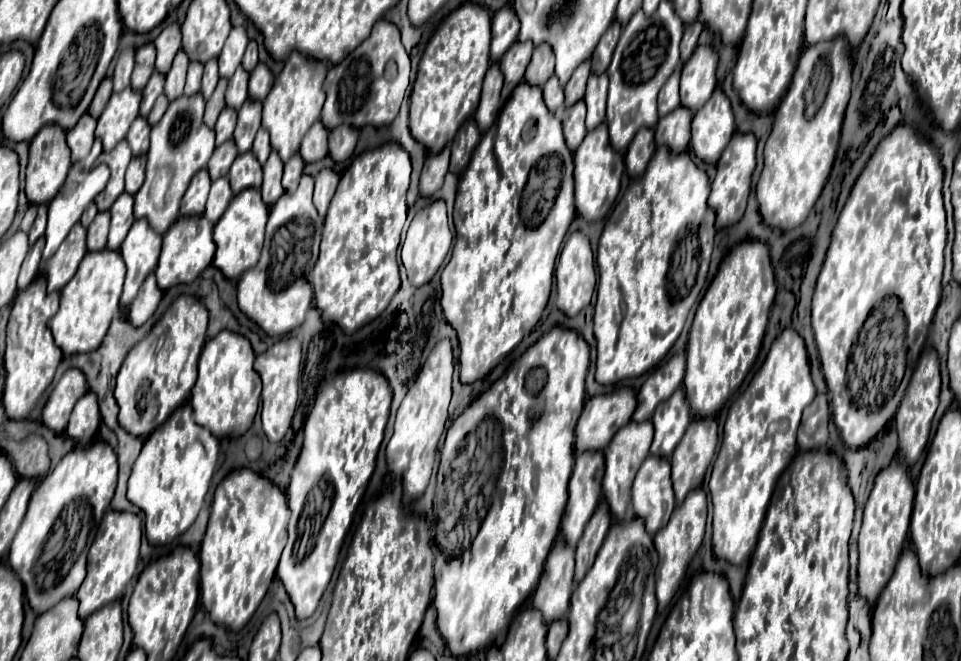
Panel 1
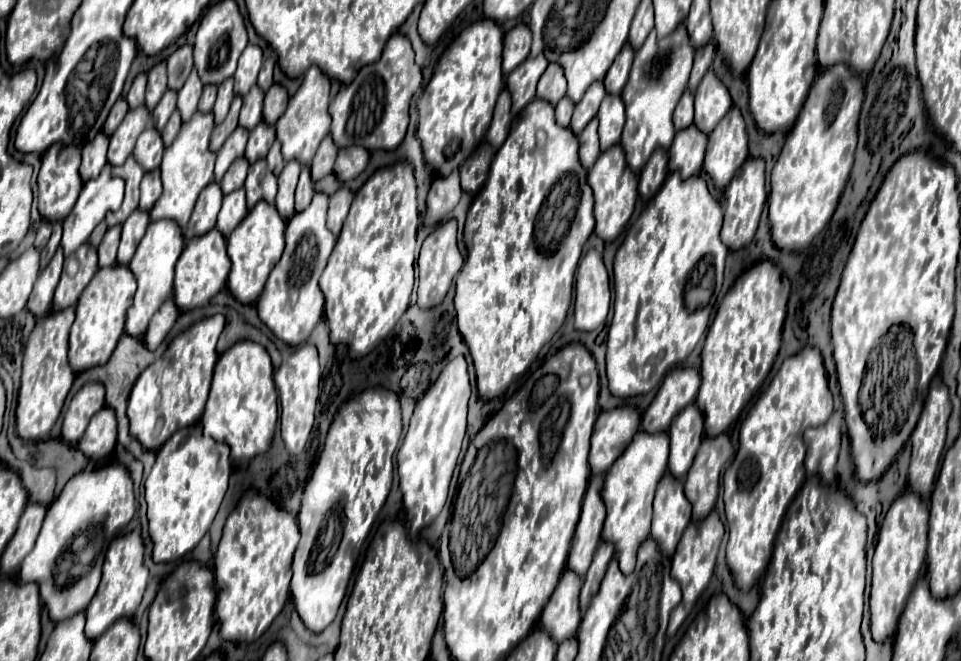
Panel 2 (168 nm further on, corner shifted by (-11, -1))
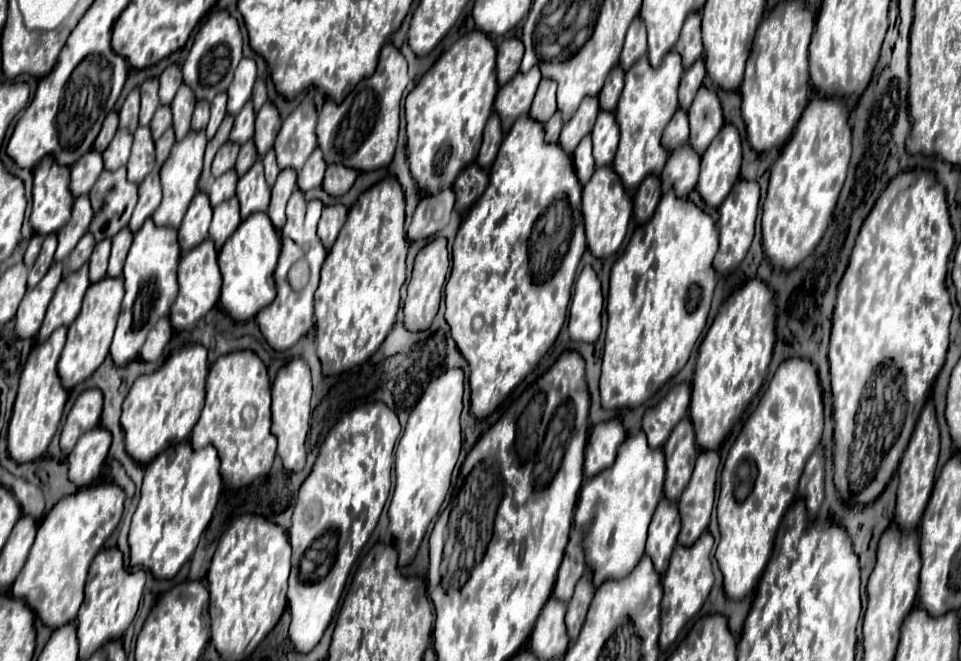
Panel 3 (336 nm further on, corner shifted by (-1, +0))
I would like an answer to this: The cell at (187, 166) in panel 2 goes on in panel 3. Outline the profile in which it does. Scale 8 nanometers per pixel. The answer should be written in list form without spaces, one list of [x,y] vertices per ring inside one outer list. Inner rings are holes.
[[[191,130],[183,140],[177,140],[171,148],[169,158],[163,162],[161,166],[161,186],[163,186],[163,200],[159,204],[159,208],[153,212],[153,222],[157,226],[171,226],[177,228],[183,220],[183,214],[187,212],[187,206],[191,202],[191,198],[197,192],[197,184],[199,184],[199,176],[201,176],[201,168],[203,168],[203,152],[205,152],[205,130]]]

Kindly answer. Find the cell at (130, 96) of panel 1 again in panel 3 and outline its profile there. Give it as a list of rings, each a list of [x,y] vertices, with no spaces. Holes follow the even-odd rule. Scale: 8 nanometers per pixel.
[[[119,128],[117,134],[115,134],[115,138],[107,146],[107,150],[103,152],[103,164],[105,164],[107,170],[117,170],[119,166],[125,166],[127,164],[131,142],[133,142],[131,132]]]

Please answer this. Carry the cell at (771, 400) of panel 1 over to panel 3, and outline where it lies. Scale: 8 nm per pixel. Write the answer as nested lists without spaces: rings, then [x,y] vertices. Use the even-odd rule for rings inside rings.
[[[789,358],[779,364],[755,412],[743,424],[735,444],[727,454],[727,460],[721,472],[721,494],[717,500],[717,520],[721,530],[721,542],[717,546],[715,558],[725,578],[723,580],[725,594],[731,600],[743,600],[757,586],[763,574],[763,568],[771,556],[773,538],[781,522],[781,516],[789,508],[791,500],[795,498],[805,460],[819,444],[821,432],[823,432],[823,402],[821,402],[821,386],[819,386],[817,370],[805,358]]]

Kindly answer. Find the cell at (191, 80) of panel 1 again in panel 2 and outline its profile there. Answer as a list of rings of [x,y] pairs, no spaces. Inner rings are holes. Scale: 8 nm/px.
[[[207,85],[203,89],[203,95],[199,99],[199,111],[201,113],[211,113],[213,111],[213,103],[217,97],[217,85]]]

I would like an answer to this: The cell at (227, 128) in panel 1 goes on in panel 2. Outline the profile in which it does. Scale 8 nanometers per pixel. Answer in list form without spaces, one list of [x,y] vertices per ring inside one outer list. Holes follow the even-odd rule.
[[[237,127],[229,139],[223,143],[221,151],[217,153],[217,163],[215,163],[215,181],[219,183],[225,175],[225,171],[231,167],[231,163],[239,157],[243,157],[245,153],[245,145],[247,145],[247,137],[249,137],[249,131],[243,129],[243,127]]]

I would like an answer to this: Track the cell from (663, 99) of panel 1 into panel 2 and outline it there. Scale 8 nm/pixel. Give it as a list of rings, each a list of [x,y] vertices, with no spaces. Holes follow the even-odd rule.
[[[689,91],[683,93],[675,113],[673,113],[673,123],[677,131],[683,131],[685,127],[693,125],[693,95]]]

